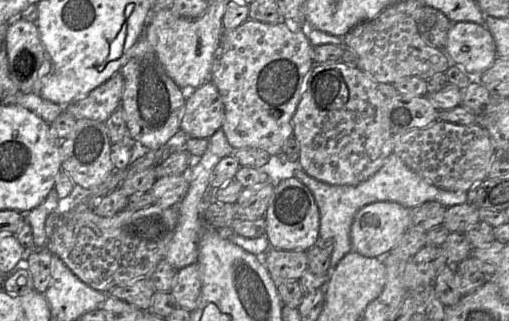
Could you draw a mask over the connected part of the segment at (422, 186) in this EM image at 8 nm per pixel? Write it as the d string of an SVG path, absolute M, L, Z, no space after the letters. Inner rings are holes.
M392 153L387 157L383 166L366 181L349 185L330 185L309 176L299 165L295 171L295 178L300 180L312 193L320 214L319 238L334 239L334 249L331 254L331 264L328 272L333 273L338 263L351 249L351 225L356 213L364 206L380 202L391 201L412 209L428 201L436 201L446 208L467 202L465 191L447 191L434 186L421 176L410 170L404 162Z

